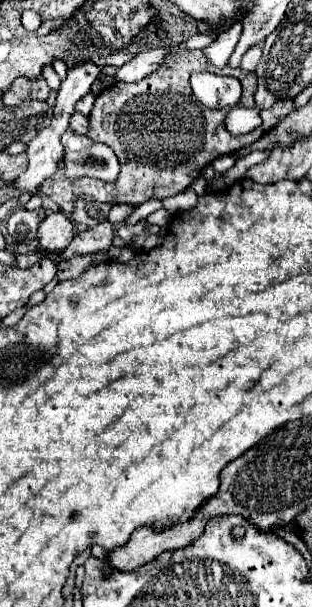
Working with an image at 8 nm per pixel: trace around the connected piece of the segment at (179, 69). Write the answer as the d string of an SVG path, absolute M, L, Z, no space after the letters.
M181 51L177 57L167 57L155 73L137 83L117 81L97 95L95 107L89 115L89 137L93 141L113 147L119 157L121 173L117 181L105 183L89 177L69 181L59 171L51 181L43 183L41 193L49 195L65 215L71 215L73 201L79 195L87 195L109 205L141 205L153 197L171 197L191 187L191 183L211 161L215 161L221 155L237 153L239 149L255 143L269 129L273 129L273 125L277 125L281 117L285 117L293 109L293 101L277 101L277 105L273 105L271 109L261 111L263 123L257 129L245 135L233 135L225 129L225 109L207 109L203 103L195 99L195 95L191 95L189 77L193 71L235 75L243 85L243 95L253 95L257 89L255 73L239 73L239 69L231 67L223 67L219 71L213 65L209 65L201 51Z

